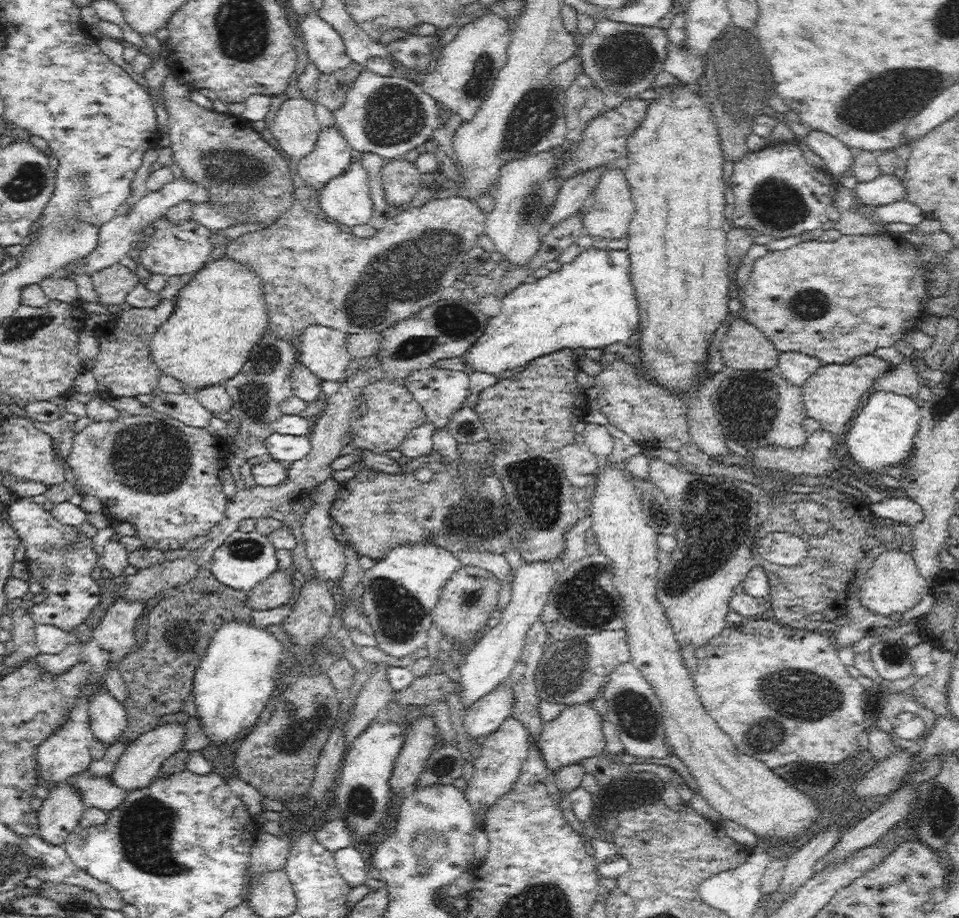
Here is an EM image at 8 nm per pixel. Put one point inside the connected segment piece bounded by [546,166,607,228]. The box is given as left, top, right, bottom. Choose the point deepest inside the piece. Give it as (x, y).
(571, 197)

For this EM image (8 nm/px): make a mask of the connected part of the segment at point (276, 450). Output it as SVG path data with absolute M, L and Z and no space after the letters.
M273 432L266 439L266 448L272 455L272 459L285 465L301 461L311 450L309 433L294 436Z

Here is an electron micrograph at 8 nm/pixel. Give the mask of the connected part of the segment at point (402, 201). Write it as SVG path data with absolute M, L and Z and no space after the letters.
M400 157L394 158L384 166L381 174L387 204L401 210L408 209L414 194L423 186L416 164Z

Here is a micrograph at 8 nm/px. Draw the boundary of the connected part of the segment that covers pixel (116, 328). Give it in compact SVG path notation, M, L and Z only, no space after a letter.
M162 299L153 307L131 307L114 315L94 332L100 341L100 354L96 356L91 370L97 381L101 398L155 394L158 391L161 370L150 356L150 342L154 333L174 313L174 300Z

